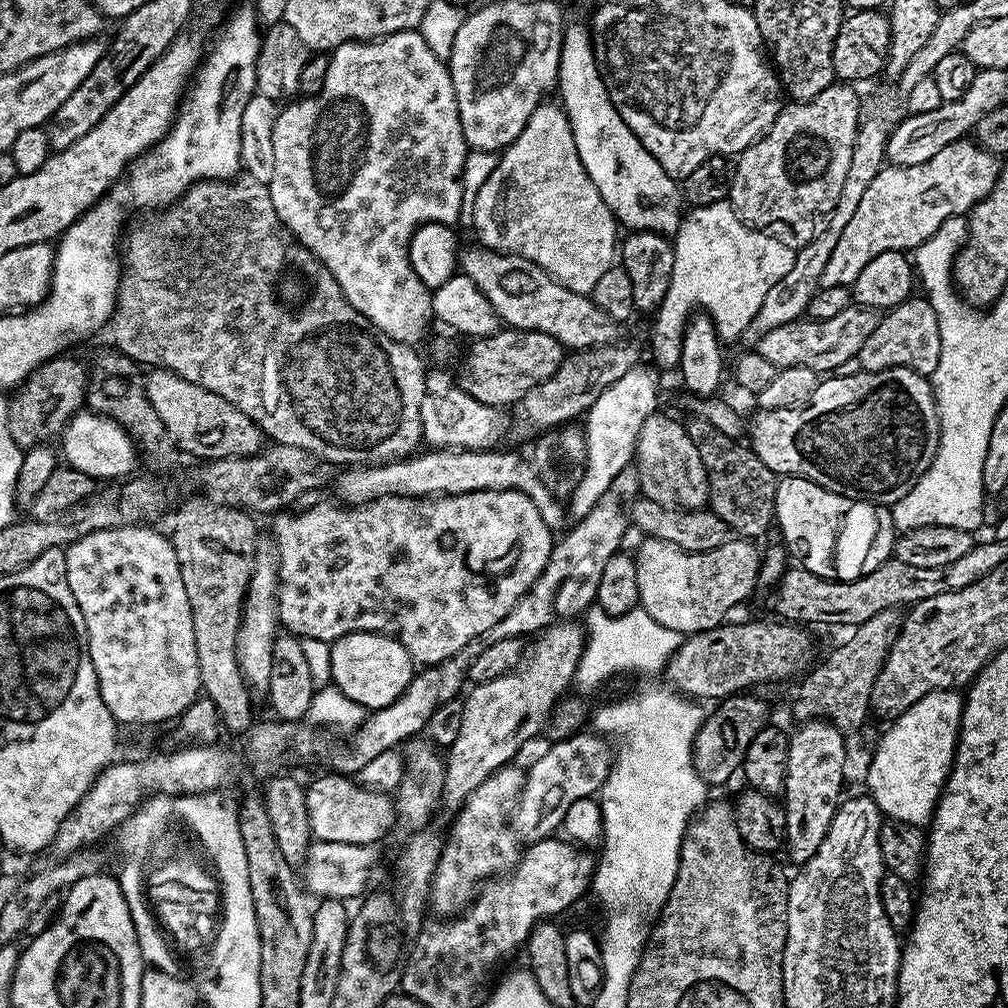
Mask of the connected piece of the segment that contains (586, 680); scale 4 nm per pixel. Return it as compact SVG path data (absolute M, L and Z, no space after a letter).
M593 606L583 613L582 624L586 629L586 639L582 658L578 662L575 683L581 684L584 688L596 688L603 680L608 680L611 676L618 675L619 672L663 673L664 665L667 664L668 659L680 649L681 633L654 622L654 618L650 618L650 614L646 614L646 610L639 606L621 616L611 616L606 614L606 610Z

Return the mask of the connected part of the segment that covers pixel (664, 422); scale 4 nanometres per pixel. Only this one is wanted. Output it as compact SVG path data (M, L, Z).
M655 414L649 417L648 421L641 428L640 436L636 442L636 453L635 459L638 463L635 465L636 472L640 476L640 492L642 493L643 499L653 500L654 502L658 502L659 504L665 503L669 506L679 505L681 508L702 508L705 507L708 503L708 475L706 474L706 470L704 469L704 463L702 462L702 458L700 457L700 445L695 444L691 438L688 436L687 427L683 423L679 424L676 420L671 420L668 416L662 416L662 414Z

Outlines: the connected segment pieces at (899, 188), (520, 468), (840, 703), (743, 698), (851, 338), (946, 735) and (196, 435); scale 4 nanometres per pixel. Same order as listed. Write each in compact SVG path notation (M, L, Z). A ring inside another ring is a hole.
M965 138L942 146L930 162L918 166L885 166L870 182L854 218L842 230L842 238L822 270L820 287L849 287L862 274L870 258L887 252L907 253L930 238L942 222L963 217L994 186L1000 176L1001 161L986 149Z
M427 450L412 454L401 460L375 466L351 467L340 480L339 499L345 505L364 504L379 496L457 496L467 492L477 492L487 488L513 488L526 493L538 506L542 518L549 528L556 530L566 520L566 512L561 501L540 480L539 474L527 459L516 452L501 450Z
M895 608L882 610L882 614L874 614L874 618L866 618L866 622L855 625L849 631L852 633L821 664L813 663L792 704L796 722L827 720L845 734L858 731L870 717L874 682L884 668L890 646L900 633L901 619L901 613Z
M756 694L727 696L700 723L700 729L692 743L692 761L696 773L704 779L705 784L724 784L735 772L737 775L746 758L746 750L750 750L750 742L754 742L758 730L762 730L769 723L767 702L752 695Z
M849 306L839 311L834 318L826 321L801 318L794 322L786 322L786 326L777 326L770 330L754 346L755 351L766 358L776 369L789 368L790 366L806 366L817 374L832 374L843 364L848 364L859 357L862 342L870 338L874 326L878 326L880 316L873 309L859 306Z
M943 688L918 698L910 710L889 723L892 725L872 752L866 788L867 795L885 817L915 825L931 821L956 756L956 739L960 737L960 715L963 713L964 696L957 689Z
M152 368L144 377L150 406L162 418L172 443L181 453L197 456L197 461L225 460L231 456L254 456L265 447L266 437L241 408L234 407L226 398L186 382L178 374L165 368Z

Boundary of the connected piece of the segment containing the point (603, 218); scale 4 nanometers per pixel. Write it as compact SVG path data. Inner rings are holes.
M556 102L538 105L534 114L530 114L530 122L526 122L522 134L518 134L516 141L499 153L494 170L490 178L482 182L482 190L478 190L470 212L483 247L526 258L575 292L591 294L598 278L614 266L618 256L618 221L606 202L602 202L598 186L590 182L582 158L578 158L578 146L574 146L568 113Z

